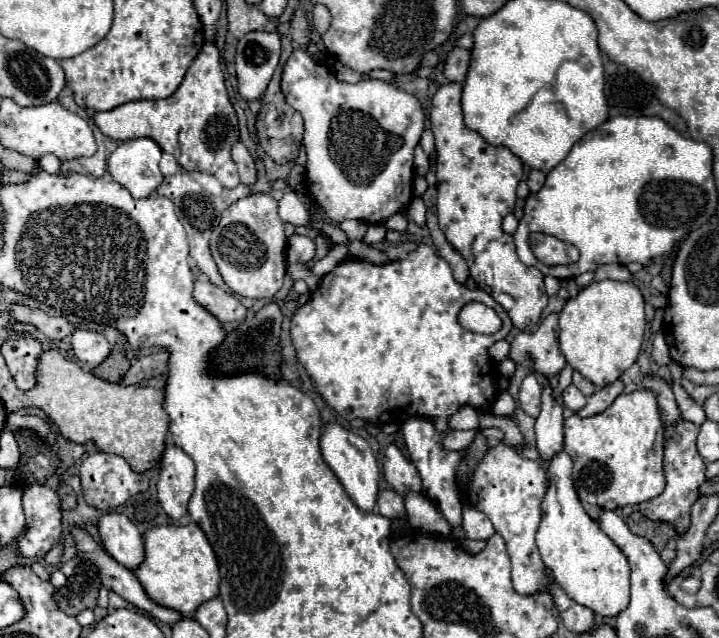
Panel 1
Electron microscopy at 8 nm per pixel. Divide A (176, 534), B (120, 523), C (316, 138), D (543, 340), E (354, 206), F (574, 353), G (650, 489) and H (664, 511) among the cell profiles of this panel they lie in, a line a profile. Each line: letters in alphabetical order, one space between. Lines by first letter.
A
B
C E
D
F
G
H

